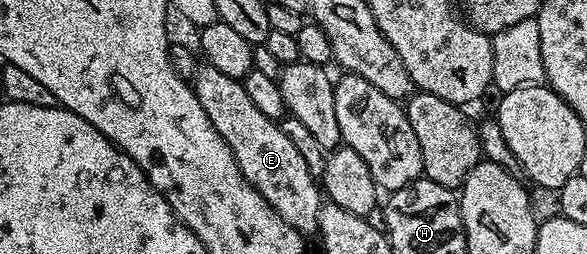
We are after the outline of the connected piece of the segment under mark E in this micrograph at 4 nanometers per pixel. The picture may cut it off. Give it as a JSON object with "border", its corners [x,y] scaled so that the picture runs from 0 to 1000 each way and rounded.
{"border":[[[346,248],[327,319],[334,386],[341,386],[341,417],[348,417],[348,449],[354,449],[354,480],[368,496],[368,528],[388,559],[388,591],[402,622],[402,654],[422,701],[422,717],[497,890],[516,921],[540,917],[545,827],[552,799],[545,724],[525,669],[516,614],[506,598],[497,543],[484,528],[479,484],[463,465],[450,465],[443,433],[436,433],[429,386],[422,386],[422,354],[414,319],[388,307],[388,291],[375,291],[359,252]]]}

